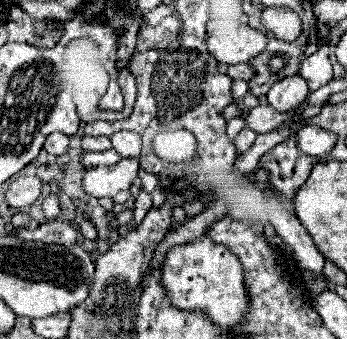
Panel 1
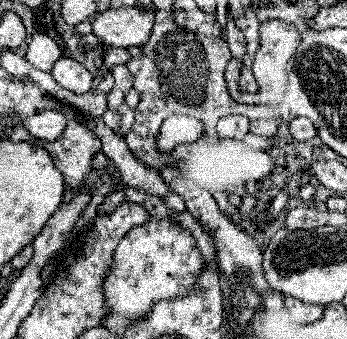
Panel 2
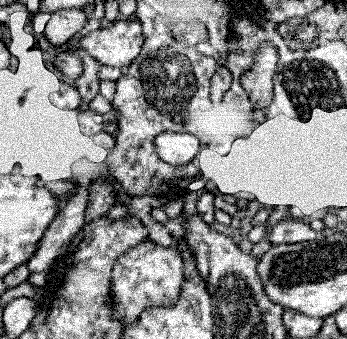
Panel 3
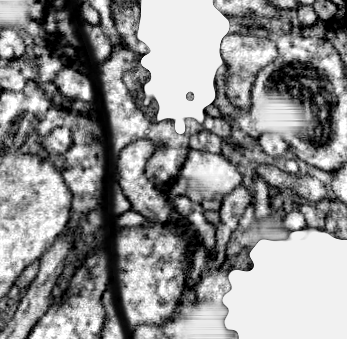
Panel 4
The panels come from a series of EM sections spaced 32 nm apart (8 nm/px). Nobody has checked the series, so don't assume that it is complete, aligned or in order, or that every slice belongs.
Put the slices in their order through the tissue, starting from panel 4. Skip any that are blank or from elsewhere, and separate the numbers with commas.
4, 2, 1, 3

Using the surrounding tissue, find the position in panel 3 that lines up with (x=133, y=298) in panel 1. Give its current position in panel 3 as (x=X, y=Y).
(x=217, y=298)

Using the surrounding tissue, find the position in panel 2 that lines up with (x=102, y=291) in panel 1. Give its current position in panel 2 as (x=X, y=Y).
(x=256, y=276)

